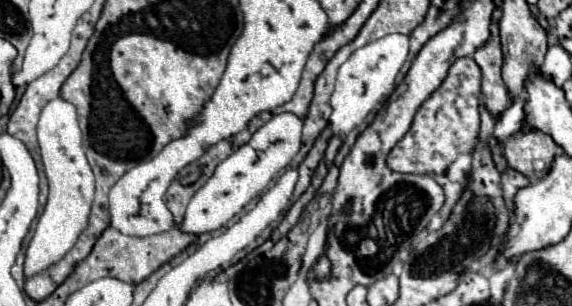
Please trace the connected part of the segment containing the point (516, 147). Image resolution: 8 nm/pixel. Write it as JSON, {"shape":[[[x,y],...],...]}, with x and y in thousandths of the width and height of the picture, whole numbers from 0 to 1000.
{"shape":[[[923,422],[892,441],[878,467],[878,500],[892,552],[909,559],[913,572],[937,592],[948,585],[962,552],[972,507],[972,467],[962,441],[941,422]]]}

